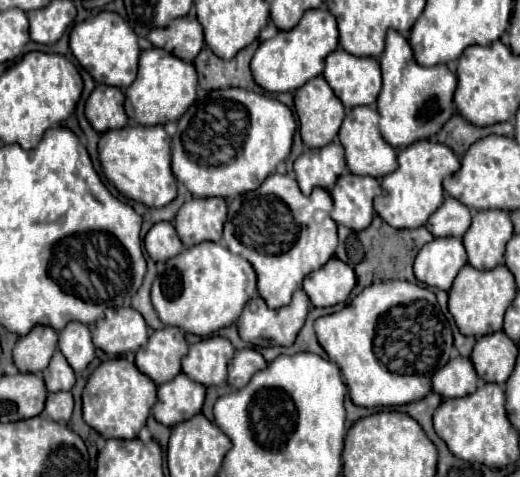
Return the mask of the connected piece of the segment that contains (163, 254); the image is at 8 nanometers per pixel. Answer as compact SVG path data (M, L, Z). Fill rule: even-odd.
M156 223L144 237L144 247L146 253L150 255L152 261L166 261L172 259L174 255L178 255L178 251L182 251L182 241L178 239L174 225L172 223Z

